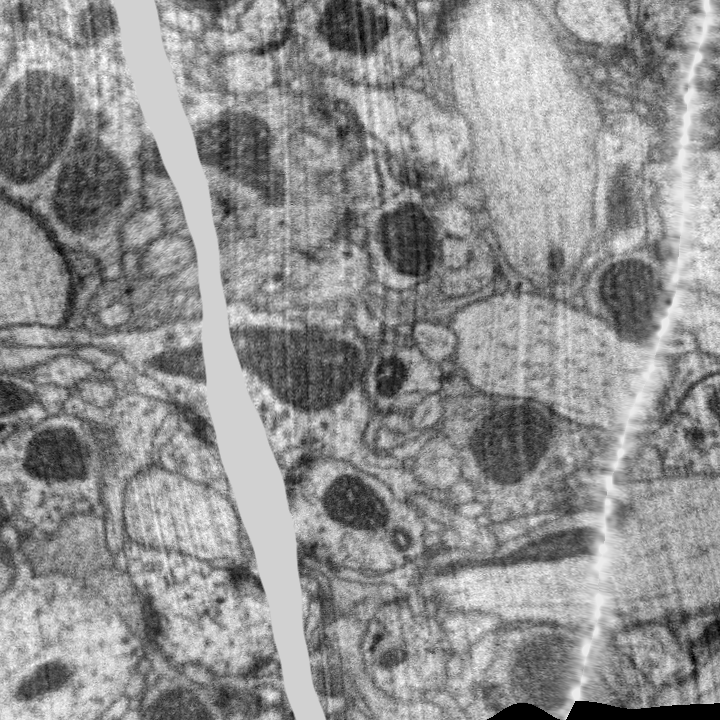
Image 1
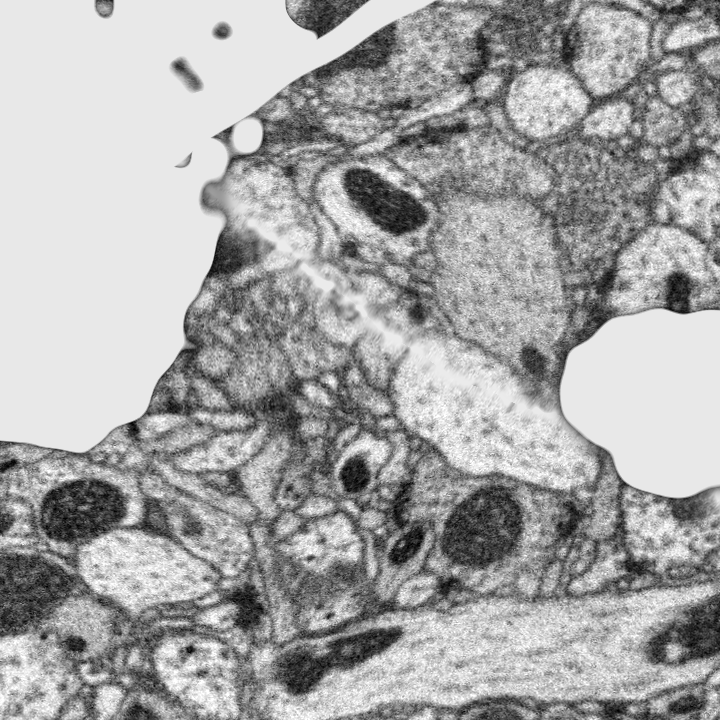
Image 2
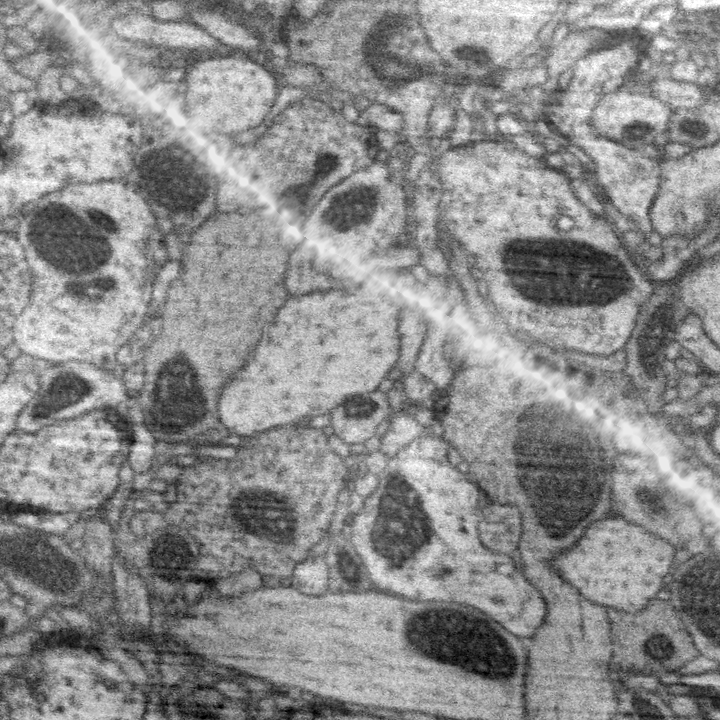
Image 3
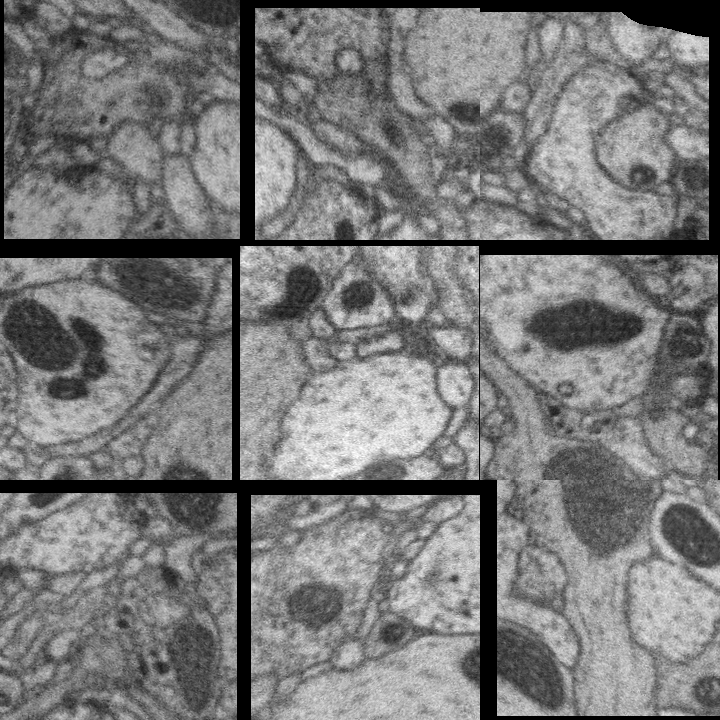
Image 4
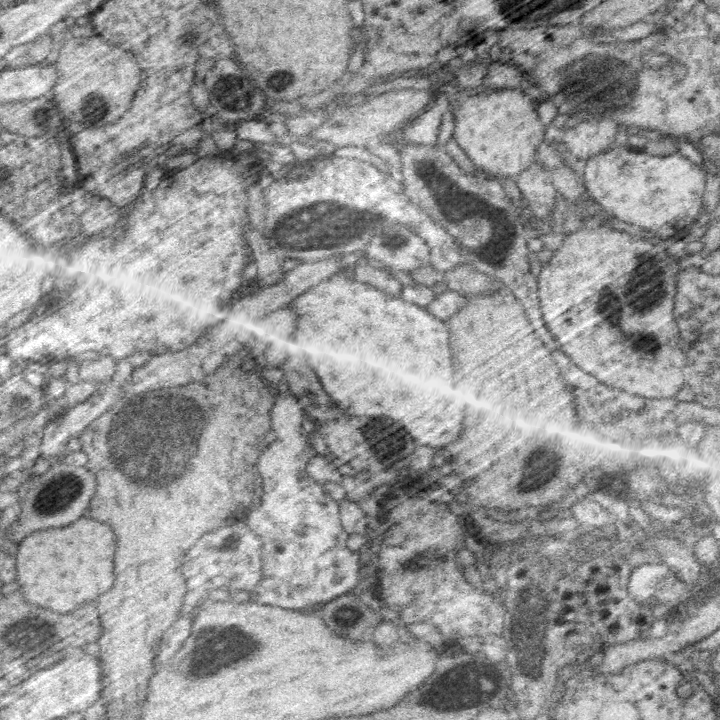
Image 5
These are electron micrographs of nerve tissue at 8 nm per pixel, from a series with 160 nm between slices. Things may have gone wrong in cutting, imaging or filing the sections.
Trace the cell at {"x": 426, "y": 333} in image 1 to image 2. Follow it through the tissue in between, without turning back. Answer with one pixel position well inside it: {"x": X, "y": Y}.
{"x": 358, "y": 388}

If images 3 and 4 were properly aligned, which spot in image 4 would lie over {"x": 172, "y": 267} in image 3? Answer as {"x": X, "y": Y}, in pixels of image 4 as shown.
{"x": 166, "y": 358}

